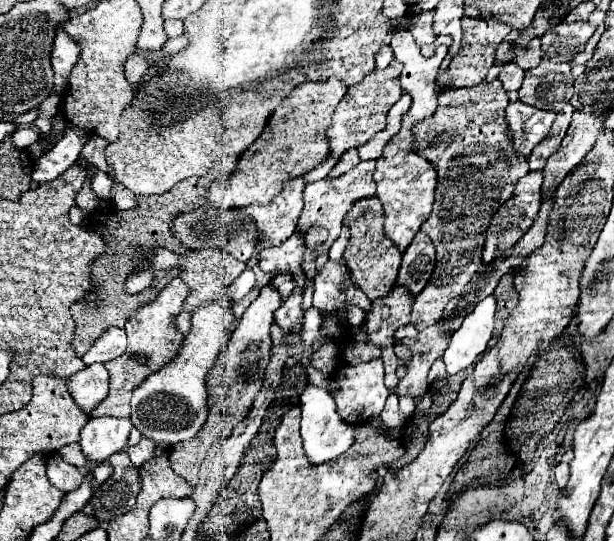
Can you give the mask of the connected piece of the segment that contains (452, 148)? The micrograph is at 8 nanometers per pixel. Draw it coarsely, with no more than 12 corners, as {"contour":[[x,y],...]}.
{"contour":[[500,79],[438,91],[414,153],[438,173],[436,267],[412,301],[438,323],[480,269],[492,215],[530,171]]}

